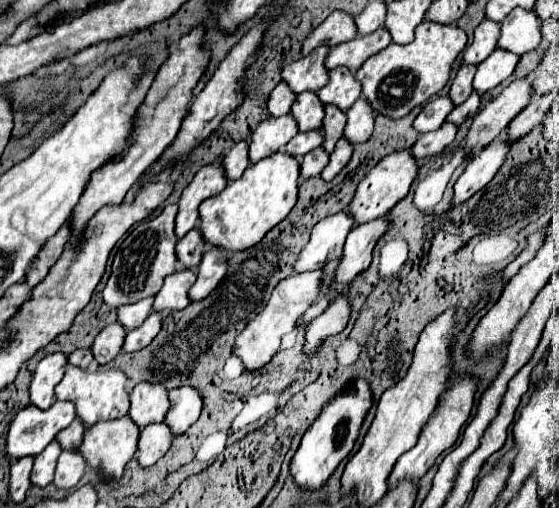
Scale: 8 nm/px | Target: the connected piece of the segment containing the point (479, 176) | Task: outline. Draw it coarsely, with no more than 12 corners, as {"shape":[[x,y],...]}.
{"shape":[[502,132],[476,152],[454,184],[450,208],[482,190],[506,160],[510,144]]}

